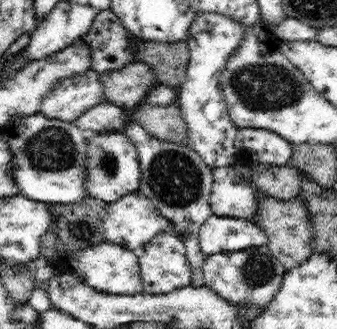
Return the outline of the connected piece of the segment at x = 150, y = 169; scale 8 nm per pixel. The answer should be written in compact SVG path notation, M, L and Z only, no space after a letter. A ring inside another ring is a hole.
M131 119L123 132L135 145L139 157L141 180L138 191L152 201L160 215L172 222L172 234L184 243L186 258L193 270L191 285L204 286L202 267L208 256L200 250L199 232L213 214L209 200L213 188L212 168L190 146L162 141Z

